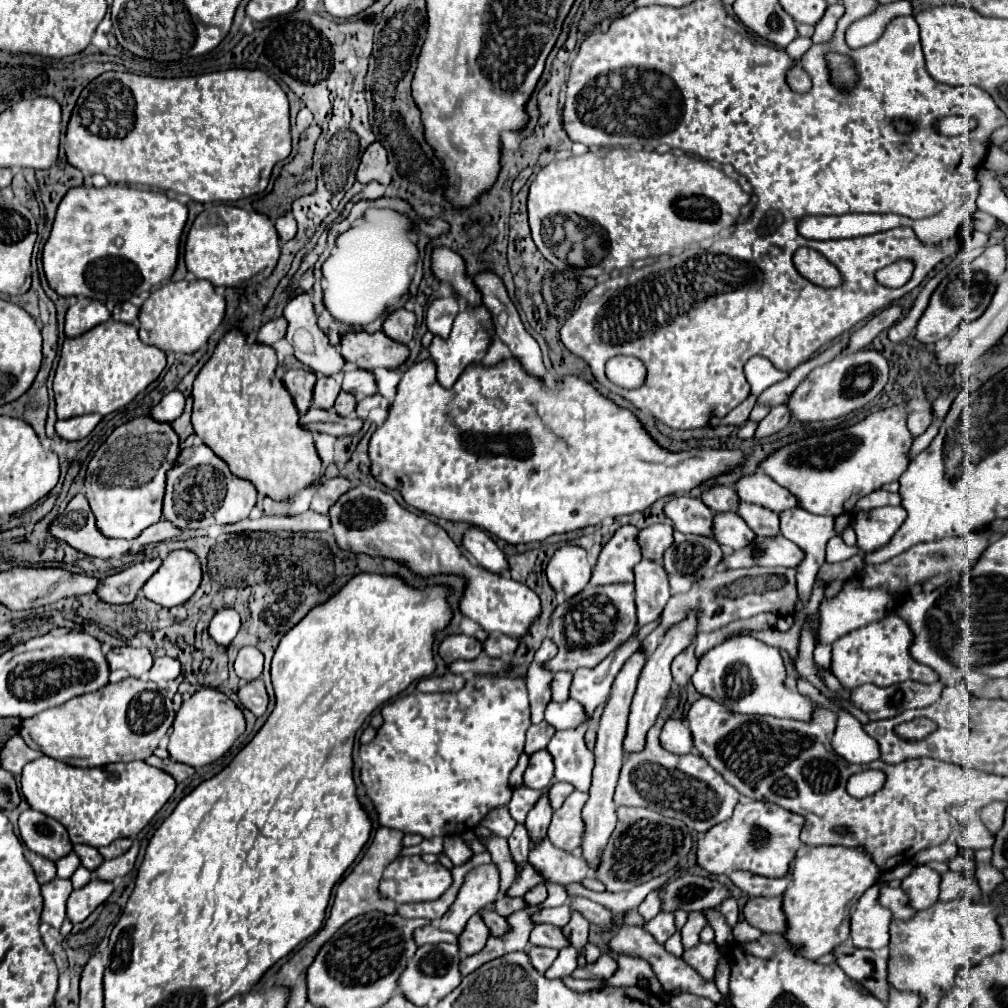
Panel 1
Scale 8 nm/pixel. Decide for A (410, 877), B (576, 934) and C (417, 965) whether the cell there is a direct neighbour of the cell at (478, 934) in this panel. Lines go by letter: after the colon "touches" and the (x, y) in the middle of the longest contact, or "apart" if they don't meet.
A: apart
B: apart
C: touches (458, 949)

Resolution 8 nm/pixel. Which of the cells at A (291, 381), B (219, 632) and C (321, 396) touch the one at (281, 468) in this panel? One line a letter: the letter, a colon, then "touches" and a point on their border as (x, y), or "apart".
A: touches (290, 396)
B: apart
C: apart

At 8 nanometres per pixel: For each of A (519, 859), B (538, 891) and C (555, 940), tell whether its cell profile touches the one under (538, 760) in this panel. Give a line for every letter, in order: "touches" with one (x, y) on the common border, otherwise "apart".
A: apart
B: apart
C: apart

